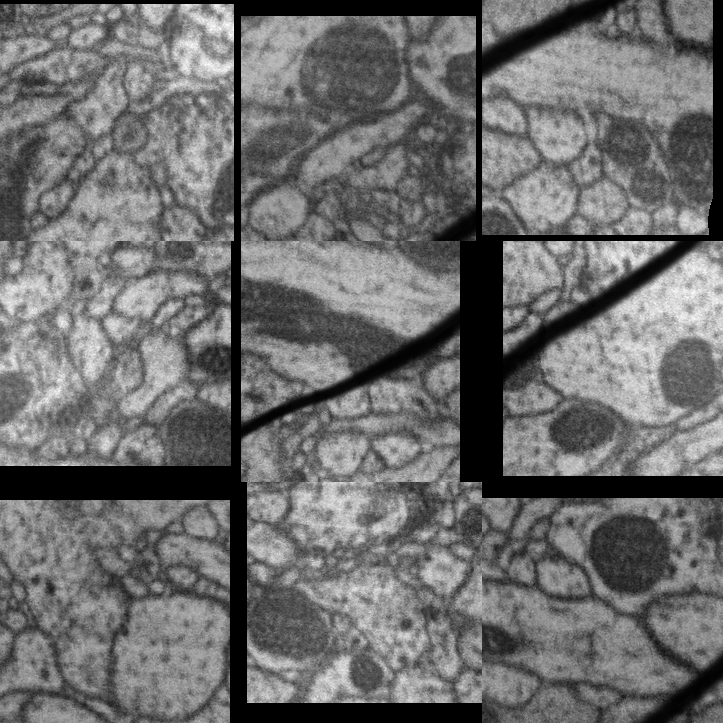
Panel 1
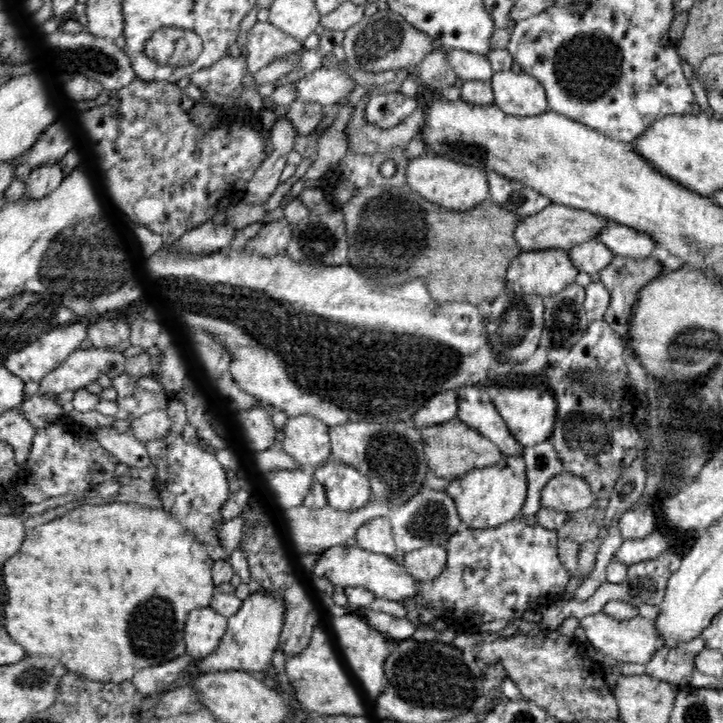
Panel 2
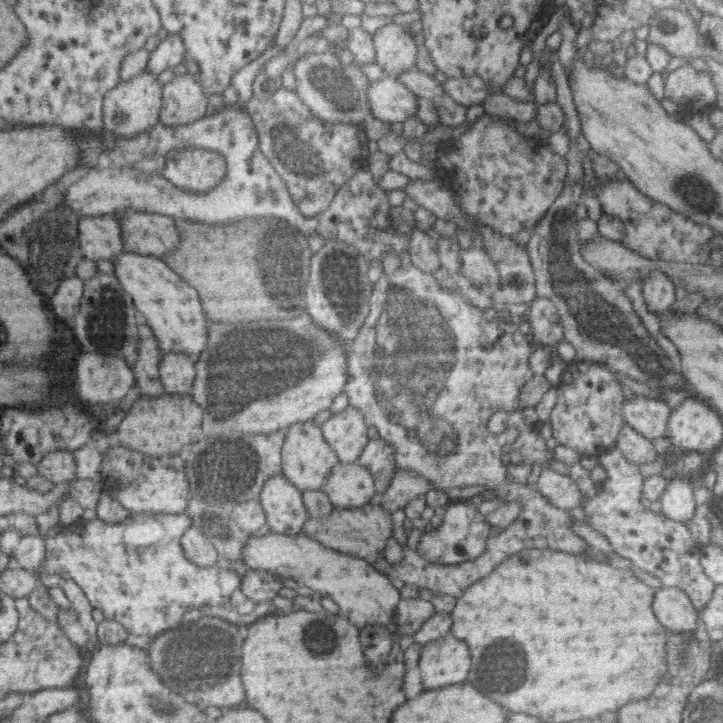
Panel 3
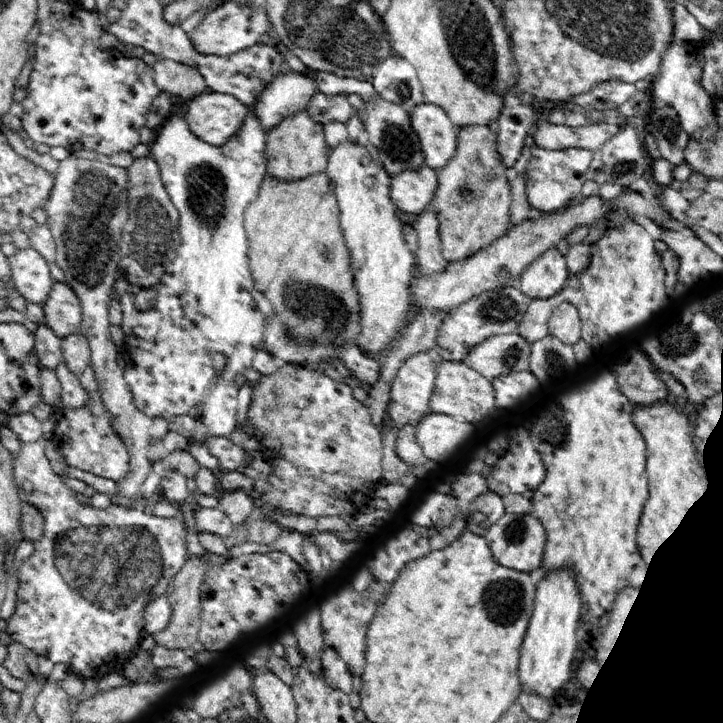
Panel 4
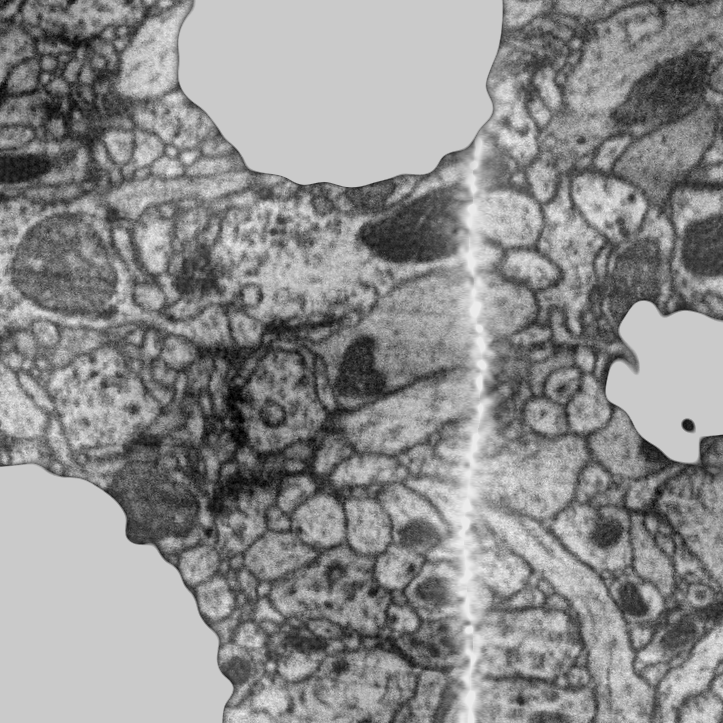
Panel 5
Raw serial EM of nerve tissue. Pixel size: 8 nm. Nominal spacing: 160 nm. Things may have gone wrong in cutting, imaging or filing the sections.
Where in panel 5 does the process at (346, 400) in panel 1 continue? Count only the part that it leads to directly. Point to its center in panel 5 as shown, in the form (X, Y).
(367, 529)

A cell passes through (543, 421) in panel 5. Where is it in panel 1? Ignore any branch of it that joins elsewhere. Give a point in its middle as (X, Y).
(445, 376)

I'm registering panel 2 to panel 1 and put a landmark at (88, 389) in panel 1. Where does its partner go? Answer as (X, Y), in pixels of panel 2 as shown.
(286, 162)

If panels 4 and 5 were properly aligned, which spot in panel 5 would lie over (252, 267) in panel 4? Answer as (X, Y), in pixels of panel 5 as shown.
(394, 287)

